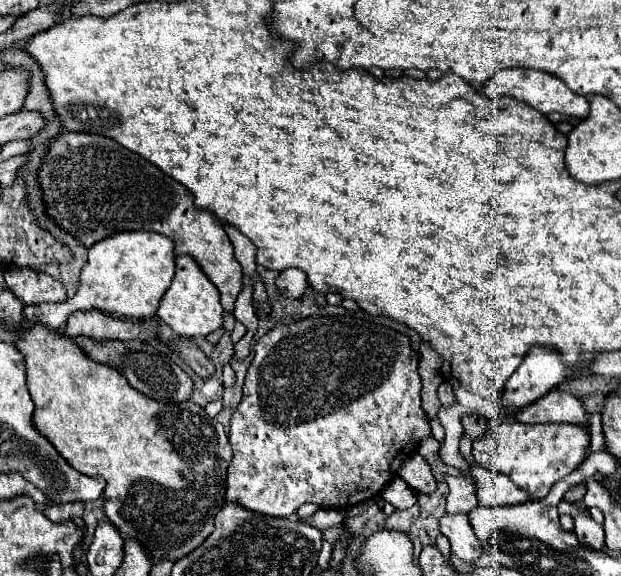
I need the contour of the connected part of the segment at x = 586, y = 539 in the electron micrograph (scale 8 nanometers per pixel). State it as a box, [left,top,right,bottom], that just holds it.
[559,500,605,548]

